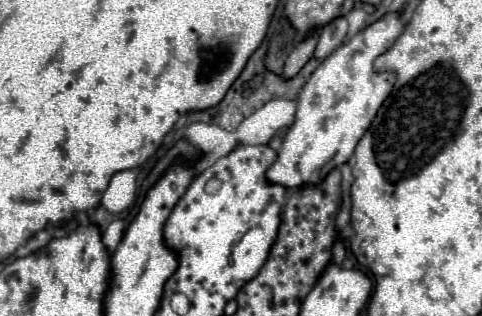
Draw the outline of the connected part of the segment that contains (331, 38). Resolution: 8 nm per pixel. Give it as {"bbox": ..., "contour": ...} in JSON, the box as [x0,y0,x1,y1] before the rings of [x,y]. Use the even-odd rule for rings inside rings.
{"bbox":[315,16,347,60],"contour":[[[339,16],[335,20],[331,20],[329,24],[323,26],[323,32],[319,36],[317,48],[315,48],[315,58],[317,60],[325,60],[339,44],[343,44],[347,34],[347,18]]]}

